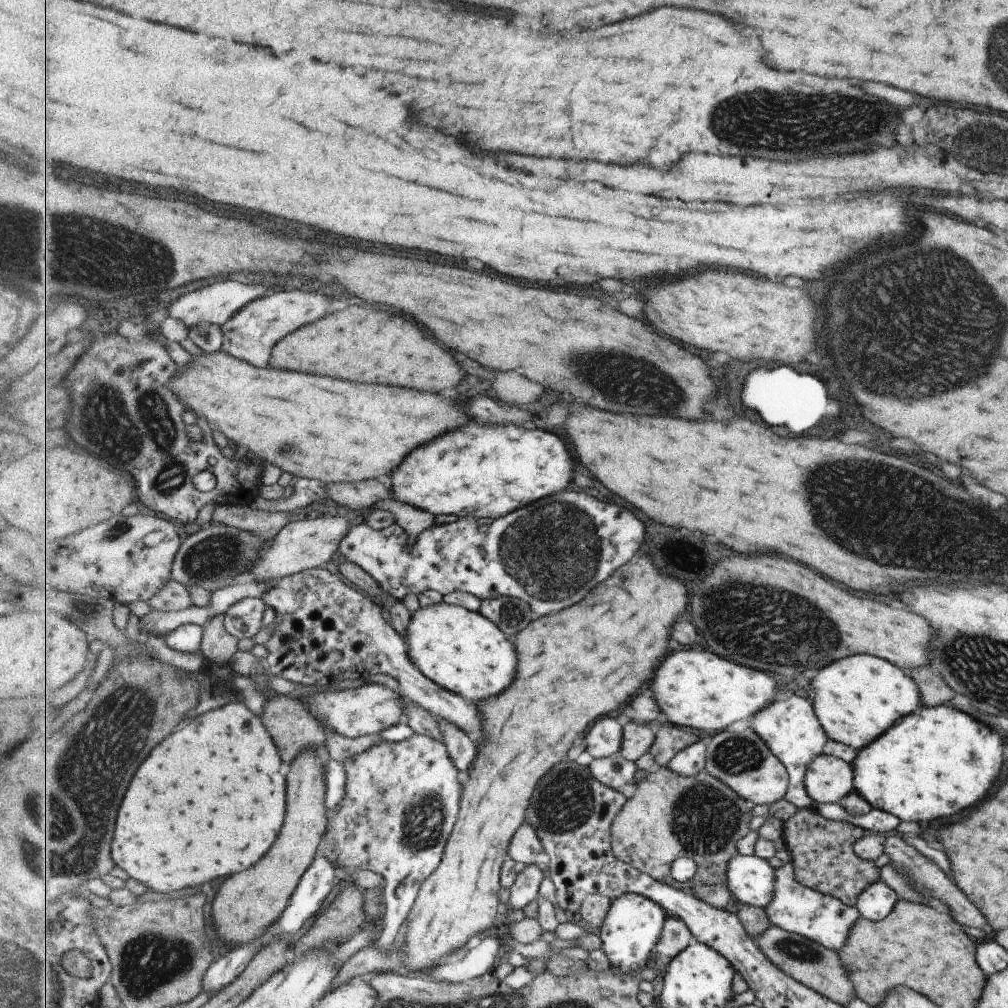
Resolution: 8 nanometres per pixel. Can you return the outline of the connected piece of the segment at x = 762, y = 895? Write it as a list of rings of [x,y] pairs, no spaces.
[[[737,855],[727,866],[727,878],[729,890],[741,903],[765,909],[775,898],[777,873],[769,860]]]

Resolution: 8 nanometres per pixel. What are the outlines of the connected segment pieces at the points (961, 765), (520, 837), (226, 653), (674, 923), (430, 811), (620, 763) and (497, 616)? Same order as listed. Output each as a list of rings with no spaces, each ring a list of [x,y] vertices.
[[[920,705],[899,718],[873,742],[855,750],[850,763],[854,769],[853,792],[859,794],[873,809],[893,814],[900,821],[925,825],[933,820],[945,820],[967,808],[973,808],[987,796],[993,786],[993,778],[999,776],[1001,744],[1003,742],[995,730],[959,710],[945,705]]]
[[[525,821],[515,834],[508,850],[508,856],[517,862],[531,865],[546,862],[546,851],[538,830],[531,822]]]
[[[223,615],[213,618],[209,624],[204,624],[205,636],[202,649],[205,658],[213,664],[229,663],[230,655],[239,650],[239,639],[227,632]]]
[[[668,915],[663,926],[663,934],[661,934],[661,942],[657,944],[653,957],[649,960],[649,964],[645,966],[647,969],[661,972],[668,967],[673,959],[683,952],[694,940],[689,925],[680,917]]]
[[[413,731],[413,734],[403,741],[399,742],[381,742],[353,758],[344,762],[344,770],[346,774],[345,788],[343,788],[343,800],[334,808],[332,808],[329,813],[327,813],[327,834],[325,834],[325,842],[321,848],[321,852],[331,860],[331,864],[340,865],[343,868],[347,876],[347,880],[350,876],[350,872],[357,869],[371,870],[371,872],[379,873],[385,879],[386,885],[386,908],[385,915],[382,918],[380,924],[383,928],[381,935],[377,939],[376,945],[379,950],[383,952],[389,952],[393,948],[396,939],[401,932],[403,924],[406,922],[407,917],[411,910],[414,909],[415,901],[417,900],[419,891],[425,884],[426,880],[439,868],[442,864],[443,856],[446,853],[446,846],[451,836],[454,832],[455,825],[457,824],[457,815],[460,813],[461,809],[461,782],[464,781],[462,778],[462,773],[457,770],[455,766],[454,759],[450,756],[450,751],[444,742],[439,742],[437,738],[429,738],[427,734],[417,734]]]
[[[621,754],[607,758],[594,758],[587,764],[587,768],[599,782],[603,782],[605,786],[610,786],[613,790],[621,790],[623,786],[636,784],[637,764],[623,758]]]
[[[517,595],[482,600],[479,612],[493,620],[510,638],[517,637],[519,632],[539,618],[533,614],[531,606]]]

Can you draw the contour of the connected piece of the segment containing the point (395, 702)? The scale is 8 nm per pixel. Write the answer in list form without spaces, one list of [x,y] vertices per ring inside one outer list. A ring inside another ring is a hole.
[[[372,684],[338,690],[329,688],[323,692],[294,698],[294,700],[301,700],[309,708],[309,712],[321,722],[325,732],[333,730],[341,736],[359,740],[362,736],[379,734],[383,730],[389,730],[391,725],[395,726],[395,724],[402,722],[406,710],[403,710],[403,700],[401,698],[403,698],[403,695],[399,690]]]

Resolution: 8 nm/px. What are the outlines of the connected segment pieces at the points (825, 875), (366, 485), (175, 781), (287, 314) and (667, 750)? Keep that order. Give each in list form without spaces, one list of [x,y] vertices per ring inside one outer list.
[[[808,804],[803,808],[798,808],[793,816],[783,821],[782,839],[784,843],[791,850],[793,858],[803,856],[803,864],[799,864],[799,860],[797,860],[797,864],[794,864],[798,881],[803,883],[804,887],[839,899],[841,904],[848,907],[855,906],[859,893],[862,893],[867,885],[875,882],[875,880],[880,880],[879,870],[875,868],[873,861],[863,860],[854,853],[854,850],[851,850],[851,846],[854,846],[853,842],[855,842],[855,832],[863,832],[863,828],[855,826],[851,822],[826,819],[815,809],[810,808]]]
[[[363,480],[359,482],[327,484],[327,498],[331,498],[337,506],[349,508],[361,515],[375,502],[393,497],[393,489],[388,480]]]
[[[241,702],[201,714],[171,734],[171,738],[165,738],[139,768],[121,806],[111,848],[115,864],[133,880],[153,891],[169,894],[243,872],[257,864],[261,854],[265,856],[279,838],[287,814],[281,751],[273,740],[263,717]]]
[[[287,290],[287,292],[271,292],[253,300],[251,304],[241,308],[221,325],[223,329],[223,346],[222,350],[251,362],[255,366],[269,366],[269,352],[273,350],[273,346],[279,344],[279,340],[283,340],[285,336],[289,336],[301,326],[321,320],[333,306],[333,298],[325,296],[325,294],[317,294],[317,292],[305,292],[305,290]]]
[[[666,721],[660,723],[656,731],[655,742],[649,754],[661,767],[667,767],[674,756],[677,756],[681,750],[689,748],[691,744],[695,744],[702,737],[692,728],[685,728]]]

